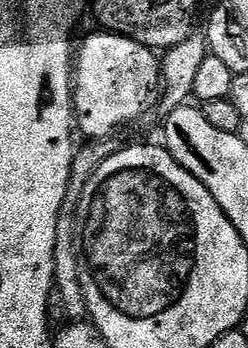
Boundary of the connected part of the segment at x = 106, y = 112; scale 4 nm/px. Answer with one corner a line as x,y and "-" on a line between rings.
95,29
73,55
73,123
91,141
107,141
118,127
135,123
154,103
161,83
161,59
152,48
113,31

